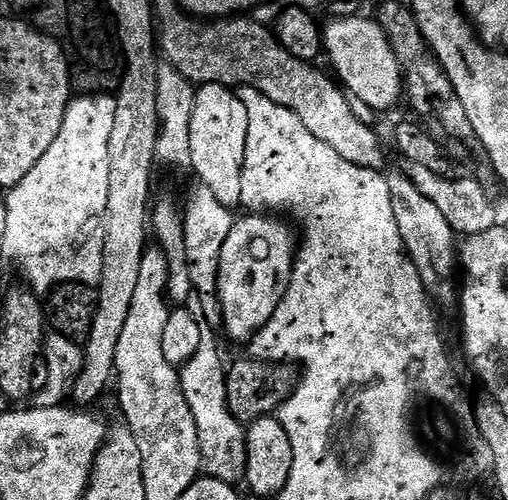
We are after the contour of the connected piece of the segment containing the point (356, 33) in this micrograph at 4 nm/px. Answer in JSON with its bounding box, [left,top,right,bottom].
[322,18,406,111]

